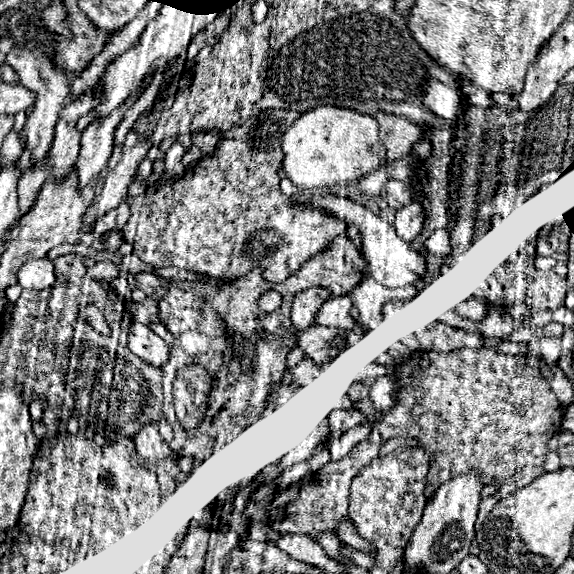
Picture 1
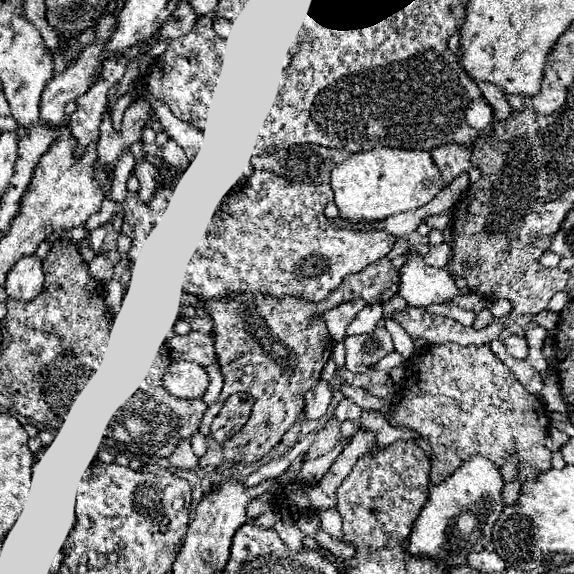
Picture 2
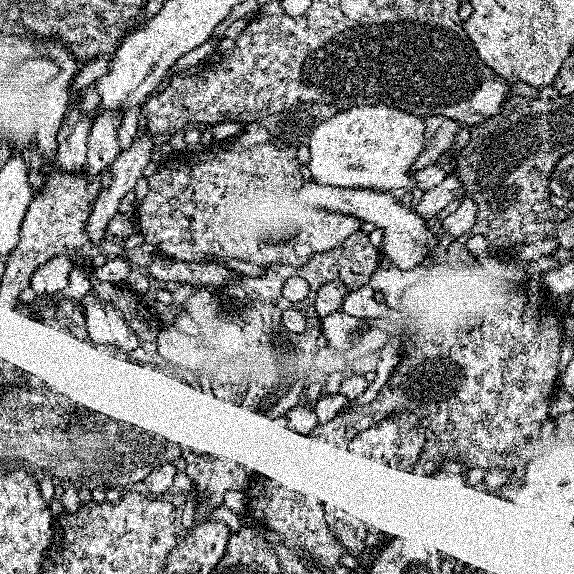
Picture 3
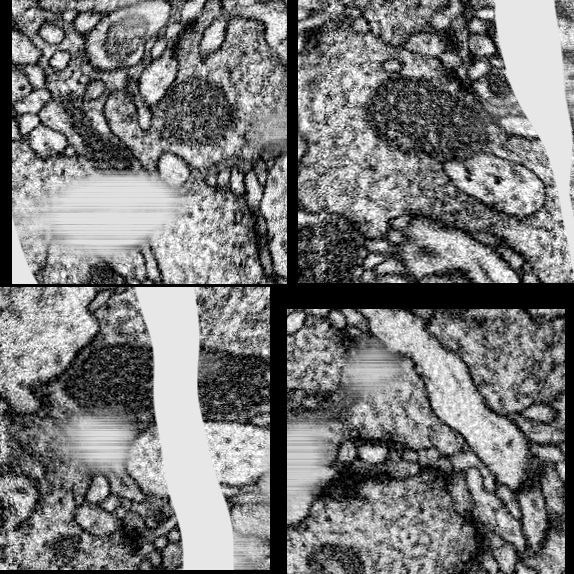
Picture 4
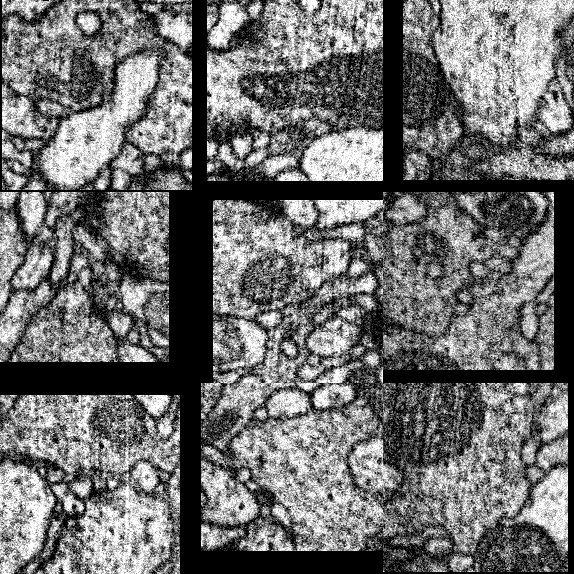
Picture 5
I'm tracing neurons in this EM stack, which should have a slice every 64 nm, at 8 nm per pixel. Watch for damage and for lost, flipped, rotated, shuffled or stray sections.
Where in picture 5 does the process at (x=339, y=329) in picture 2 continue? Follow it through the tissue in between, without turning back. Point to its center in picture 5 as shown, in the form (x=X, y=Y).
(x=336, y=337)

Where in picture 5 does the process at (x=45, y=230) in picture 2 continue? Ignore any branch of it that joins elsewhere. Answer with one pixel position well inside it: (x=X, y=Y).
(x=4, y=249)

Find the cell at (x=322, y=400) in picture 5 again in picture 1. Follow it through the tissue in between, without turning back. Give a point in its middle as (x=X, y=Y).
(x=344, y=421)

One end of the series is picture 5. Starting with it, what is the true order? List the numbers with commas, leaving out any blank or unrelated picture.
5, 4, 3, 1, 2

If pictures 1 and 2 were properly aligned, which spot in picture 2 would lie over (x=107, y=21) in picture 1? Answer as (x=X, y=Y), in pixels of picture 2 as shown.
(x=77, y=13)

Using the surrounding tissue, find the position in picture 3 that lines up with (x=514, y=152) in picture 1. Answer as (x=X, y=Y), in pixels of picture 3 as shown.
(x=550, y=128)

